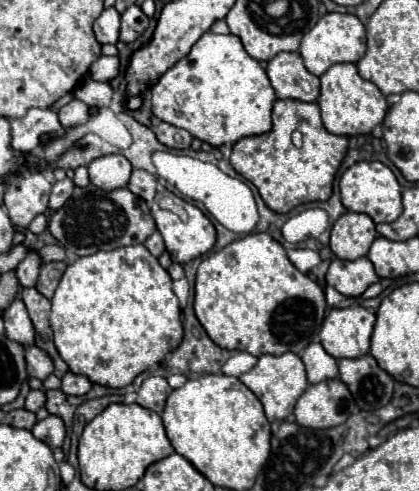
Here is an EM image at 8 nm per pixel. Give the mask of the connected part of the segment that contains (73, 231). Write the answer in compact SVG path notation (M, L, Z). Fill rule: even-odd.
M134 170L128 182L128 188L118 188L112 192L100 190L92 184L88 184L86 188L74 188L74 194L70 196L70 200L52 214L48 230L58 240L58 244L74 256L88 256L98 250L114 250L120 246L142 244L156 230L154 218L146 204L154 200L156 184L158 180L150 172Z

